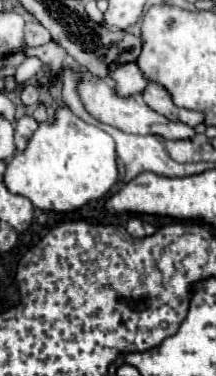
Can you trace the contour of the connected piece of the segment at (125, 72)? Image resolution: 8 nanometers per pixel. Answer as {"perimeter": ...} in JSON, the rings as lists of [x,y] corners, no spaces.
{"perimeter":[[[127,63],[125,67],[113,67],[111,79],[117,83],[117,93],[125,95],[125,97],[141,93],[147,83],[147,79],[141,75],[141,71],[135,63]]]}

